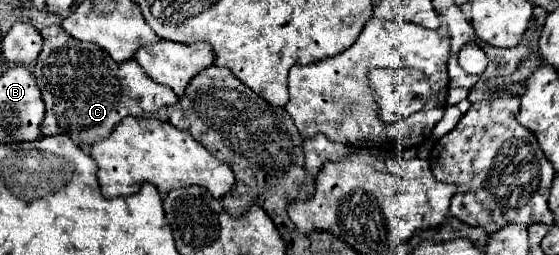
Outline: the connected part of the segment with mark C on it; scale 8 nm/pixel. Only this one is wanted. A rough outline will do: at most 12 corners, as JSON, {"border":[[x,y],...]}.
{"border":[[46,26],[44,136],[92,146],[178,102],[136,60]]}

